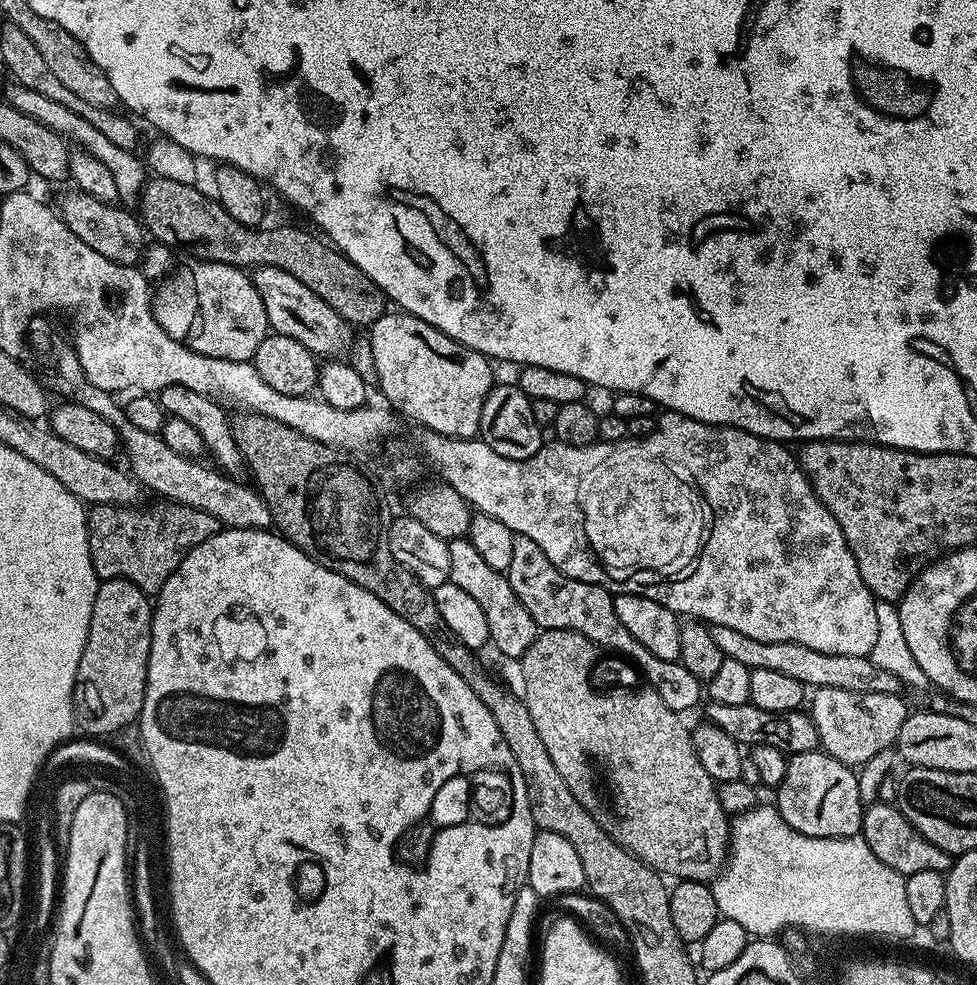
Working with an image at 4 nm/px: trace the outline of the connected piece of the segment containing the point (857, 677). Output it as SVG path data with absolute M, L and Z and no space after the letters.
M713 624L710 629L721 654L734 662L742 662L742 666L747 668L778 670L778 674L790 674L790 678L798 678L800 684L811 686L813 689L837 688L870 694L898 692L896 676L890 674L890 670L882 670L882 666L878 666L869 657L854 654L822 654L818 650L810 650L808 646L790 642L758 642L758 638L738 634L738 630L730 630L730 626Z

